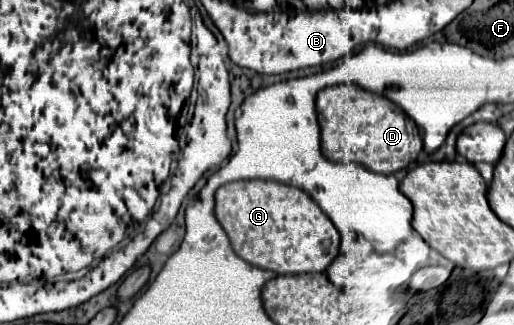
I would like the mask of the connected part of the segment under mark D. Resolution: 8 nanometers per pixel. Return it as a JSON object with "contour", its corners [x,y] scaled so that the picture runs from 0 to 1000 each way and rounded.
{"contour":[[[693,258],[630,271],[615,295],[619,382],[626,400],[626,468],[638,492],[696,498],[735,535],[767,535],[809,498],[821,425],[805,369],[755,302],[716,283]]]}

